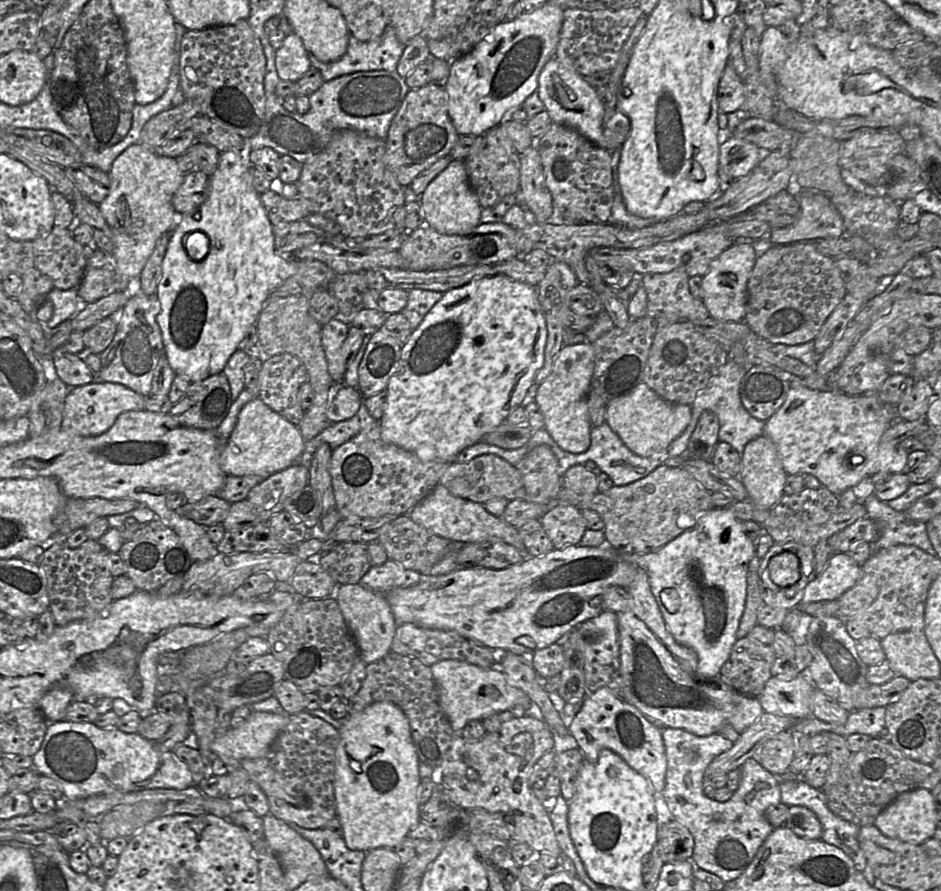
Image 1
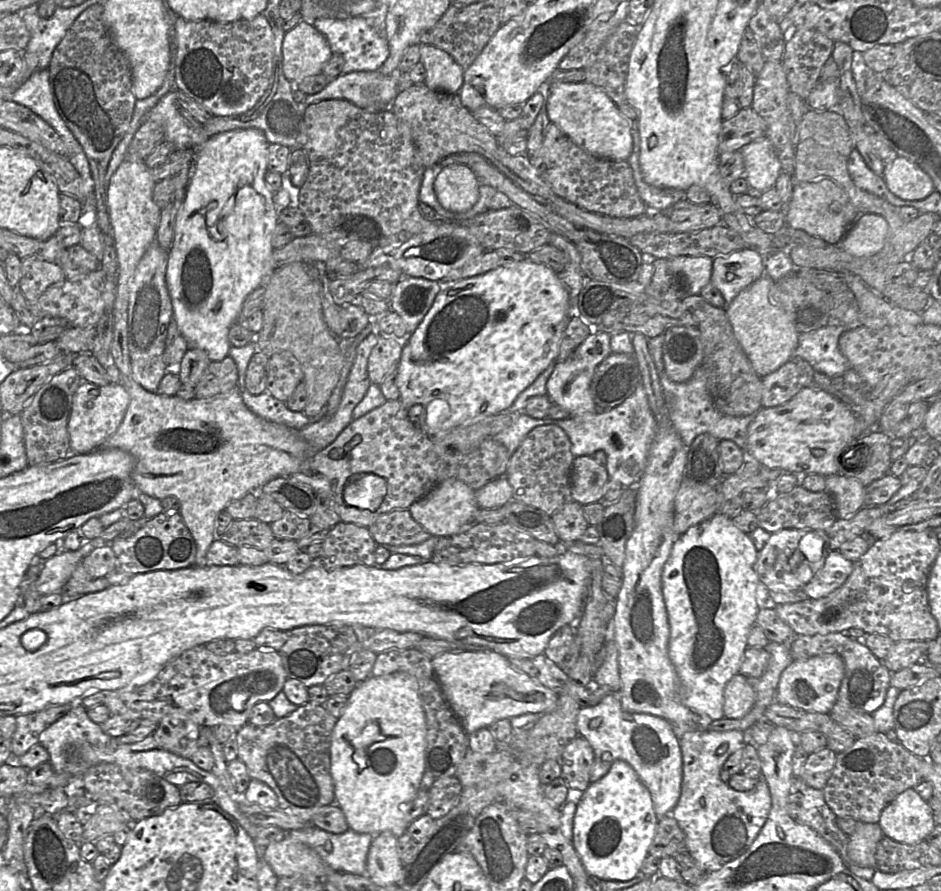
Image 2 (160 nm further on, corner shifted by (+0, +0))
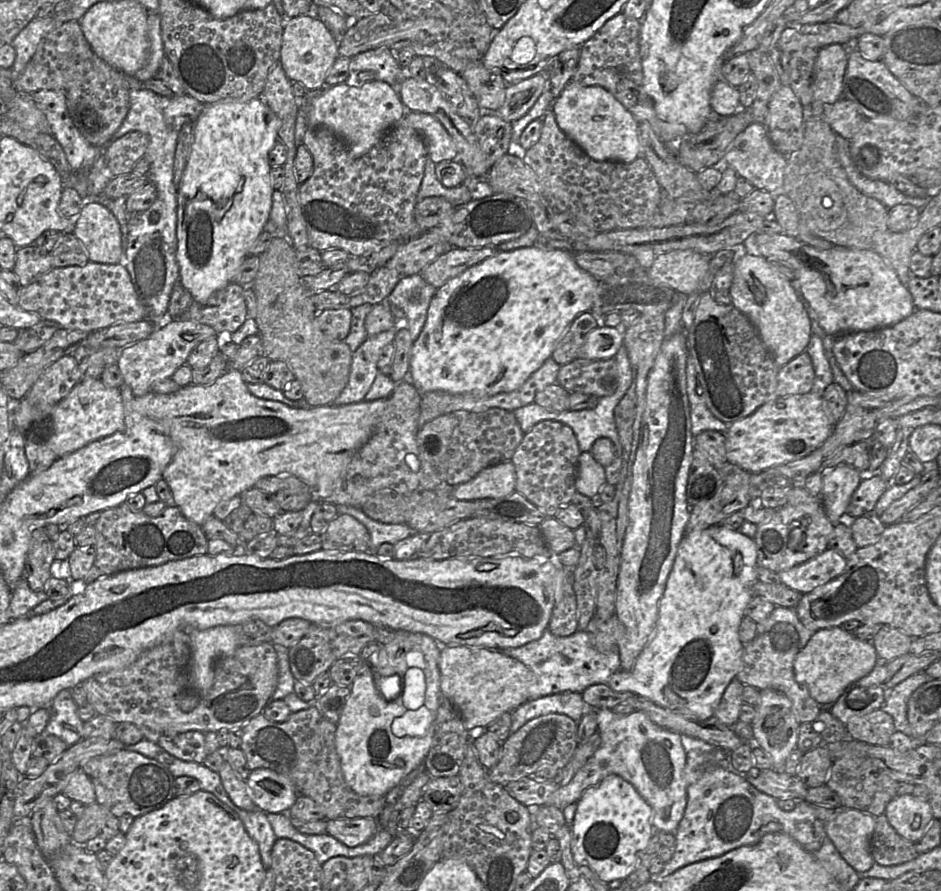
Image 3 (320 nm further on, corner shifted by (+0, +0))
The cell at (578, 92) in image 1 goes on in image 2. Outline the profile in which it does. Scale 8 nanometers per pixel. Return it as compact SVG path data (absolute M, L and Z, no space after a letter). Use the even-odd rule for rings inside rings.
M587 81L548 83L545 109L550 121L589 154L610 160L629 158L633 149L631 123L600 87Z

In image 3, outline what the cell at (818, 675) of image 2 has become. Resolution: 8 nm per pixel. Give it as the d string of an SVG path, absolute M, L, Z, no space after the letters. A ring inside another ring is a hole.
M838 626L815 631L795 656L793 671L796 681L806 687L810 696L822 707L830 709L851 683L871 672L877 661L878 655L871 642L860 640Z

